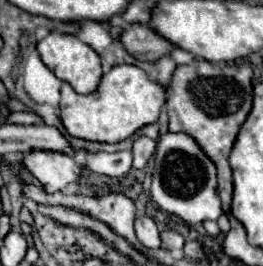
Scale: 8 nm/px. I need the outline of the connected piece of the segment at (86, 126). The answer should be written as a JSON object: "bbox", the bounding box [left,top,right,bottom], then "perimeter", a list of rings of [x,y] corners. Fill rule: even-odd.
{"bbox":[61,65,165,143],"perimeter":[[[115,65],[103,75],[99,89],[89,95],[79,95],[69,83],[63,83],[61,91],[61,119],[69,135],[87,141],[119,143],[131,137],[143,125],[155,123],[159,119],[161,107],[165,103],[165,89],[147,77],[147,73],[137,65]]]}

